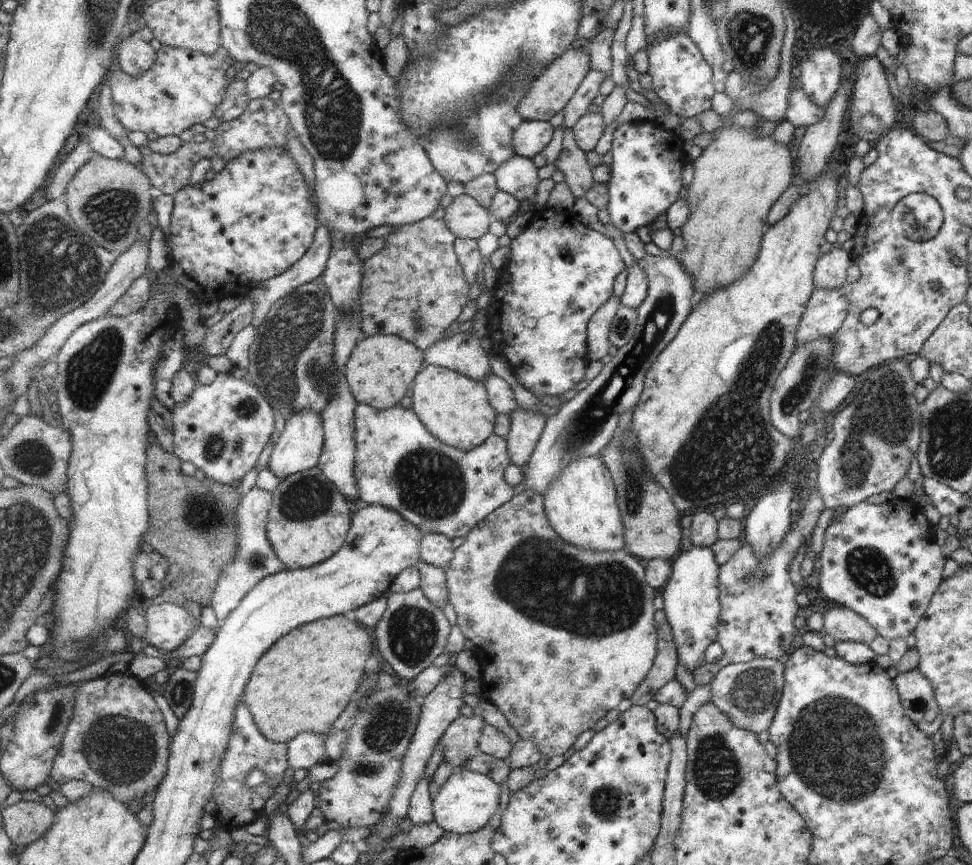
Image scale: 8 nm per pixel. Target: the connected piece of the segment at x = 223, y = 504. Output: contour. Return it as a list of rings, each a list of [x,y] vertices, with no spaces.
[[[153,439],[148,446],[148,461],[146,464],[148,478],[148,505],[150,508],[150,529],[145,540],[155,547],[169,564],[167,575],[162,580],[163,592],[154,599],[143,598],[143,604],[148,607],[163,603],[175,603],[185,607],[185,602],[191,600],[201,608],[211,607],[214,592],[218,585],[222,568],[231,562],[238,549],[237,512],[244,495],[236,492],[236,484],[222,485],[205,476],[202,481],[194,476],[186,476],[181,472],[181,459],[173,452],[166,453]]]

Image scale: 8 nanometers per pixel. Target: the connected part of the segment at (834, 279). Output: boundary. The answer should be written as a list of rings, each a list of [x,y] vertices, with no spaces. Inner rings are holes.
[[[847,246],[831,248],[815,261],[812,283],[820,289],[841,288],[845,284],[845,270],[852,263]]]

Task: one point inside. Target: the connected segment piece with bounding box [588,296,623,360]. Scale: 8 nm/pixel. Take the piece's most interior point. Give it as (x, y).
(599, 344)

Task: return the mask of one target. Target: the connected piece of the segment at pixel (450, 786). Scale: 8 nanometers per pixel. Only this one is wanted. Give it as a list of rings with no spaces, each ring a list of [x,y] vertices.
[[[463,770],[451,775],[434,800],[434,815],[446,832],[466,835],[485,828],[494,818],[501,802],[501,788],[490,776],[477,771]]]

